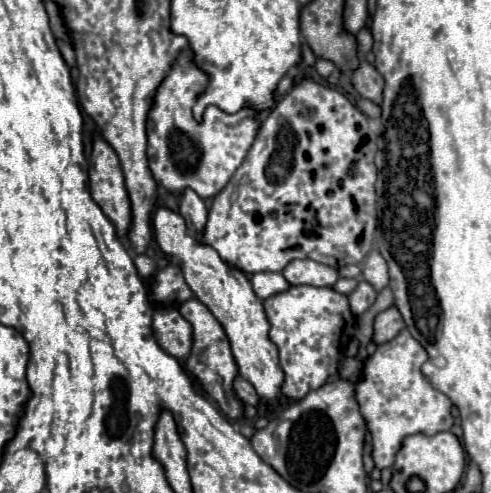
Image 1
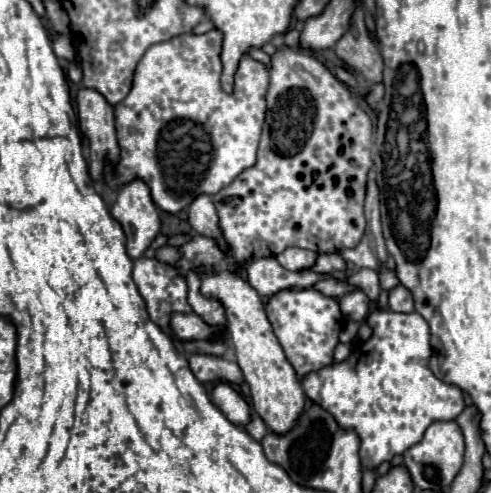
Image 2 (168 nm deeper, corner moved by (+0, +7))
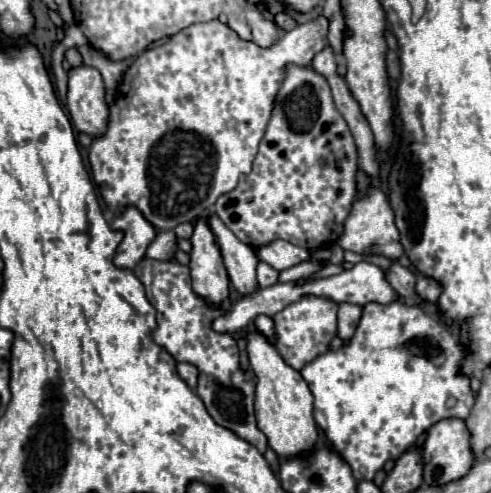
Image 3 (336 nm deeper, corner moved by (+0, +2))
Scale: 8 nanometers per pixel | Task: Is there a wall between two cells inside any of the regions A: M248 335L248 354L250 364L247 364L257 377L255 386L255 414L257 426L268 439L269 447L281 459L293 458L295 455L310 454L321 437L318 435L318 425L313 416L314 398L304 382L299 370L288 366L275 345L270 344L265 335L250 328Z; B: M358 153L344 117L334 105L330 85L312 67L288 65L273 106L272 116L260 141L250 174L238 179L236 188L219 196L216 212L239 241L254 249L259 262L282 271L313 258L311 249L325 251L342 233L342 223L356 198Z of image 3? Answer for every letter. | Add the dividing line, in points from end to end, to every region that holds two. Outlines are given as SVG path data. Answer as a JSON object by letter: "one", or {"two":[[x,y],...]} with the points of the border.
{"A":"one","B":{"two":[[254,249],[275,238],[281,238],[305,247],[309,251]]}}

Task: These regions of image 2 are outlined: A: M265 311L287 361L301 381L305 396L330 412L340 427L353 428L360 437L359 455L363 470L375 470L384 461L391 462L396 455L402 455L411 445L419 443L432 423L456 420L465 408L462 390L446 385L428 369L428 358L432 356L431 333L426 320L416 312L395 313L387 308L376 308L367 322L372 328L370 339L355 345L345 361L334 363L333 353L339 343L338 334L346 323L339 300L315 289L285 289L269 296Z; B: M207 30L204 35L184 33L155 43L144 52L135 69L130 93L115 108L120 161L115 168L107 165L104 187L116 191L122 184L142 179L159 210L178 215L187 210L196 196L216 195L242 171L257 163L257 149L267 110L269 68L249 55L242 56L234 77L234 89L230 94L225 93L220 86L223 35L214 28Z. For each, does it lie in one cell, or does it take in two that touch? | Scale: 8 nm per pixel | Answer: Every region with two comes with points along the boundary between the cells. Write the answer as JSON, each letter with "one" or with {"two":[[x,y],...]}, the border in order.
{"A":{"two":[[332,361],[324,368],[310,372],[302,382]]},"B":"one"}

